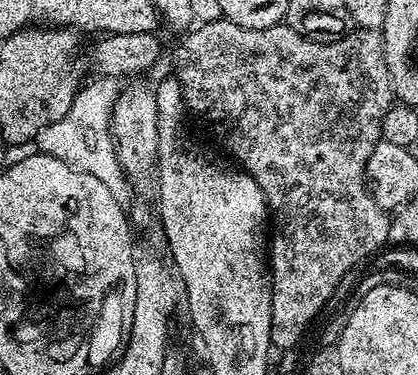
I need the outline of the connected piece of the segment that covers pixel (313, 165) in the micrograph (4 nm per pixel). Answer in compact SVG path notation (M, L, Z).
M219 18L215 22L204 22L196 25L190 32L184 33L175 50L174 77L179 79L183 89L183 100L187 103L187 109L192 115L200 114L207 122L219 126L221 133L227 137L227 150L230 157L242 169L246 170L253 180L261 188L261 192L267 197L270 217L273 219L273 229L269 234L269 277L271 279L271 317L274 319L275 341L281 346L290 346L299 338L300 327L311 318L311 314L319 314L321 304L327 306L336 295L331 288L335 287L335 281L341 282L347 278L346 274L358 264L362 258L367 258L371 253L382 251L388 245L387 237L391 234L391 222L388 211L382 210L375 202L371 194L371 188L367 181L367 161L373 156L373 148L383 137L383 121L385 112L396 101L395 89L389 80L389 68L385 64L385 52L383 51L383 35L377 30L352 29L341 38L330 40L316 40L306 38L293 28L285 24L273 28L241 28L241 24L233 24L226 18Z

